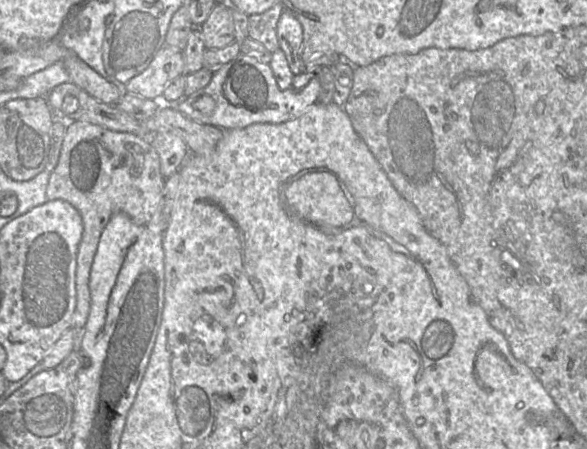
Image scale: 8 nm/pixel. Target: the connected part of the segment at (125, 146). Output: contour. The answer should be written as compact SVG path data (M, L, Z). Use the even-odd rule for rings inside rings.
M68 121L57 165L50 174L46 196L48 200L64 200L80 214L83 234L77 254L76 308L71 326L83 329L87 323L91 296L89 289L90 271L103 229L116 213L126 214L136 225L147 225L154 214L164 186L158 153L150 137L106 129L85 121Z

